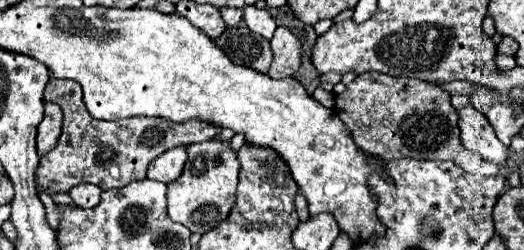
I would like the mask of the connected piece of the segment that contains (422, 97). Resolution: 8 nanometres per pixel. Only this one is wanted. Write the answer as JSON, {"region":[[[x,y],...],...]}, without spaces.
{"region":[[[364,73],[348,83],[344,93],[336,95],[334,111],[352,133],[358,149],[364,153],[380,155],[384,159],[412,157],[454,161],[466,171],[488,169],[480,155],[462,145],[458,113],[450,103],[450,95],[428,81],[392,77],[384,73]]]}

